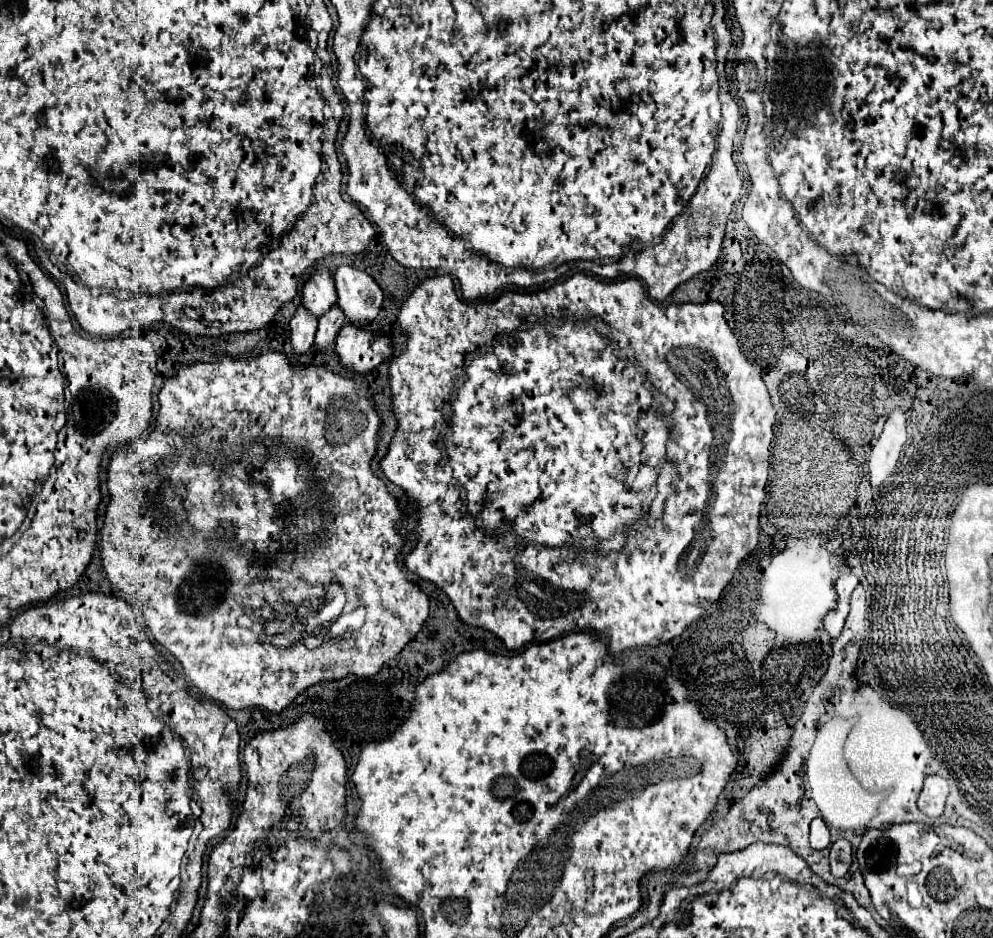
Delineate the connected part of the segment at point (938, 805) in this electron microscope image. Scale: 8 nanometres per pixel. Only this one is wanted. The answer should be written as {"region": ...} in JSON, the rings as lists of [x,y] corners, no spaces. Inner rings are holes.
{"region":[[[927,776],[925,778],[925,786],[919,794],[919,800],[917,800],[917,806],[923,814],[927,814],[929,818],[939,818],[943,814],[943,808],[945,808],[945,800],[947,800],[947,794],[949,794],[949,786],[947,786],[947,780],[943,780],[941,776]]]}

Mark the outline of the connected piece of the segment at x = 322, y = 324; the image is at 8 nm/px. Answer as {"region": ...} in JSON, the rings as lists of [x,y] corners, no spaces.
{"region":[[[331,306],[327,314],[319,318],[319,328],[315,334],[315,348],[319,352],[325,352],[337,338],[339,330],[345,326],[345,316],[337,306]]]}

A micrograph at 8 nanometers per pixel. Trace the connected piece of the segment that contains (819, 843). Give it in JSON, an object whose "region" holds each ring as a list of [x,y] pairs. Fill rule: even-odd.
{"region":[[[821,818],[812,820],[809,842],[811,847],[816,850],[823,850],[830,844],[829,830]]]}

